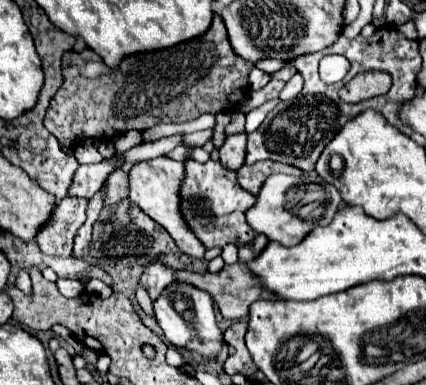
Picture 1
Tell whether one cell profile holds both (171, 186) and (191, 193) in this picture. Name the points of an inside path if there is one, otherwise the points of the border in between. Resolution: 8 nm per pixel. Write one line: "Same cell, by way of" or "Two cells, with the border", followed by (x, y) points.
Two cells, with the border (184, 162), (185, 178), (182, 180), (181, 213), (185, 218), (186, 226), (189, 226), (190, 230), (203, 242), (204, 248)

